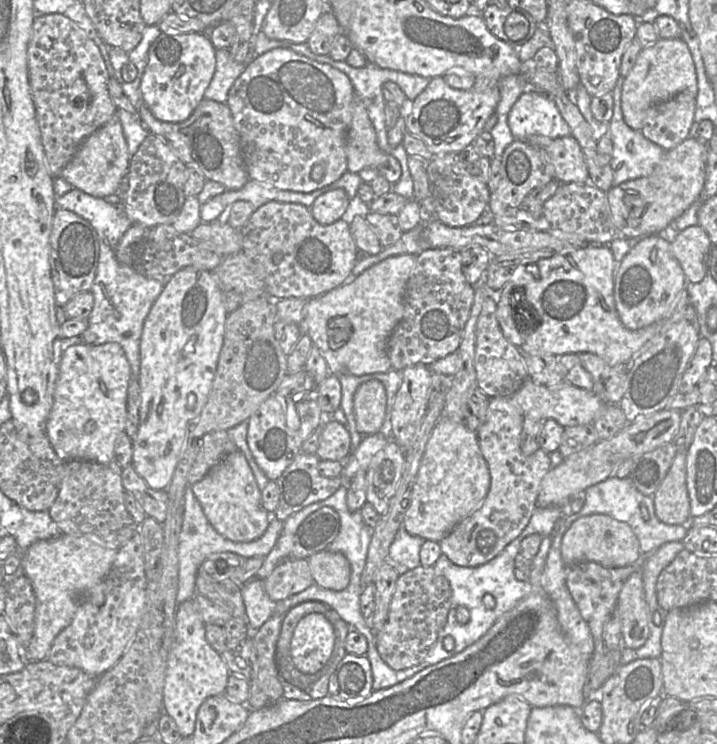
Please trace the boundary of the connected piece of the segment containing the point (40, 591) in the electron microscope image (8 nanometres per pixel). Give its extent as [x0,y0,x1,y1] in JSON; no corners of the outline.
[20,535,117,662]

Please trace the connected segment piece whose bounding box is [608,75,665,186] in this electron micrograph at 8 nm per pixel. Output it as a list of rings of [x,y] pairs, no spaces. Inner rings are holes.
[[[620,75],[616,86],[612,91],[614,107],[613,115],[608,127],[613,144],[612,158],[610,161],[610,166],[613,169],[613,186],[619,185],[628,180],[649,176],[665,153],[660,146],[651,142],[643,136],[640,131],[633,130],[625,123],[621,109],[621,91],[623,81],[624,77],[621,77]]]

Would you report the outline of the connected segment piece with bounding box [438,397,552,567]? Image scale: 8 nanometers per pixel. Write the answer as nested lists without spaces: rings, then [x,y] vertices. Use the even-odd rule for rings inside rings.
[[[509,397],[489,398],[485,419],[475,430],[480,450],[488,464],[491,484],[481,506],[458,523],[439,543],[443,555],[459,566],[477,567],[495,558],[510,542],[516,539],[528,525],[534,511],[541,481],[552,468],[549,454],[542,448],[532,455],[524,455],[521,450],[523,414],[510,402]]]

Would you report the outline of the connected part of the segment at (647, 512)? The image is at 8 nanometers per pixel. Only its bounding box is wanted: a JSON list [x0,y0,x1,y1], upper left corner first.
[565,475,688,555]

